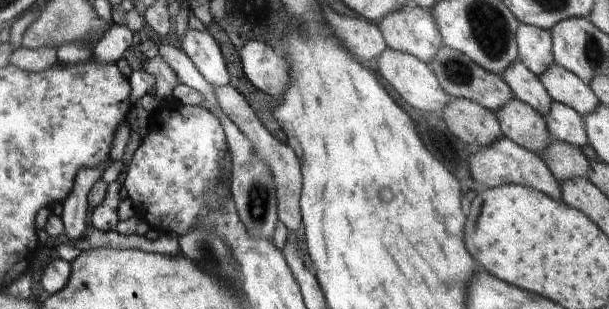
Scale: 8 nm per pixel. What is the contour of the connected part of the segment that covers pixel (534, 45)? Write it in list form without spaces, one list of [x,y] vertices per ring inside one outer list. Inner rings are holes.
[[[521,24],[517,31],[517,47],[520,60],[537,76],[544,74],[550,64],[555,62],[550,31]]]

